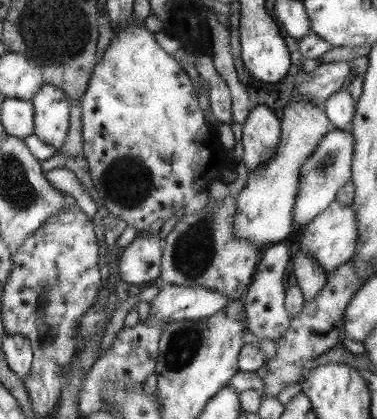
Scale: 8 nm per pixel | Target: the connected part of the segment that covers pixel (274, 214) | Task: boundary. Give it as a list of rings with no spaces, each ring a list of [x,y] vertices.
[[[294,94],[282,112],[281,134],[275,154],[265,164],[259,164],[259,168],[253,168],[253,172],[247,174],[243,188],[235,197],[236,216],[232,232],[240,240],[249,240],[258,251],[270,244],[281,243],[295,229],[292,209],[299,184],[299,168],[303,160],[307,160],[307,156],[315,150],[323,134],[332,128],[325,111],[299,95]]]

